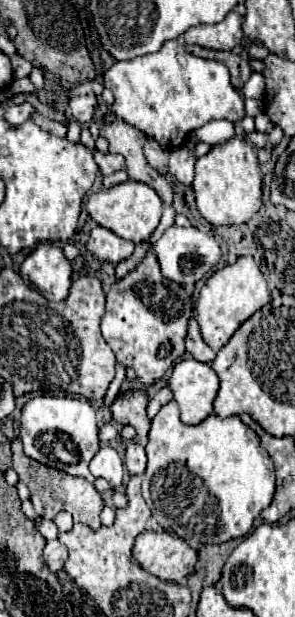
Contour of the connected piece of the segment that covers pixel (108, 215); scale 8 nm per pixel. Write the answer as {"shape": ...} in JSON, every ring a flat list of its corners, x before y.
{"shape":[[126,181,126,183,120,183,110,189,102,189,102,191,94,193,88,199,86,209,92,217,92,221,110,229,118,237,130,239,134,243,148,239,154,233,154,229,158,227,160,217,162,217,162,201,156,195,156,191,150,185,136,183,136,181]]}

